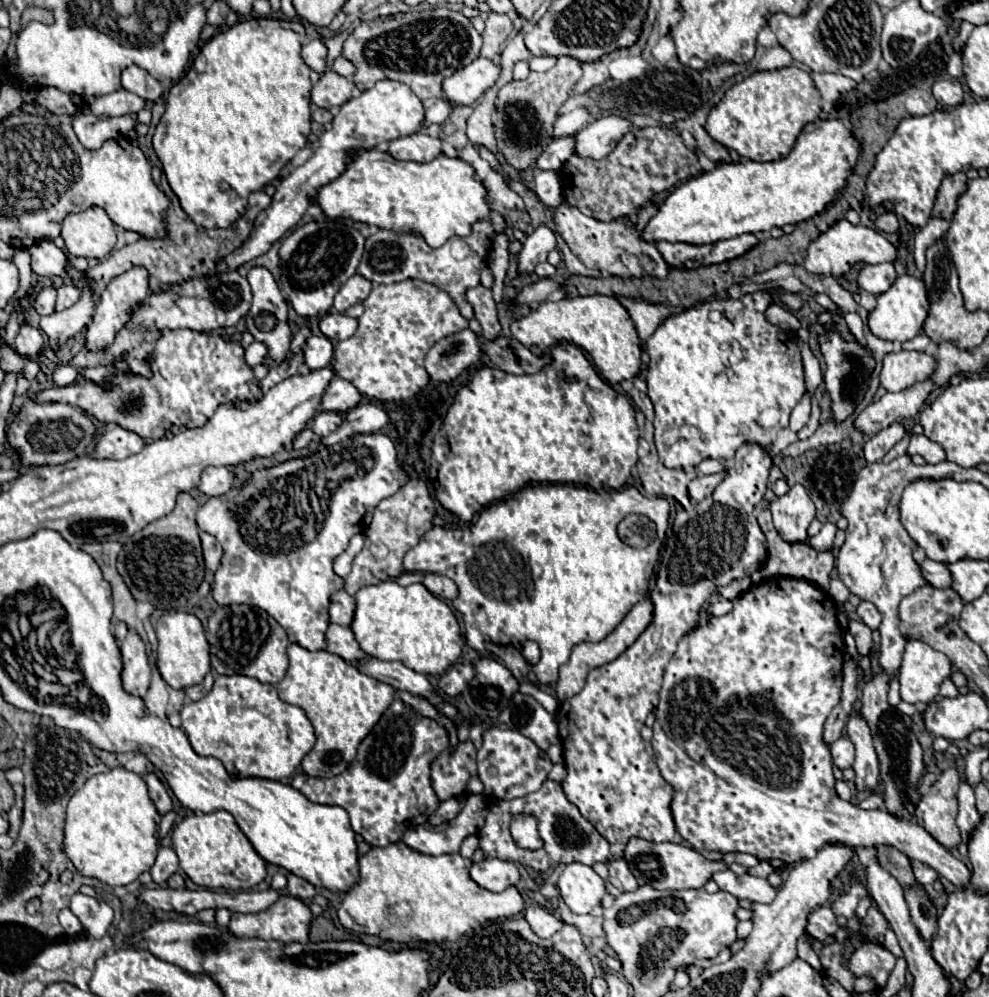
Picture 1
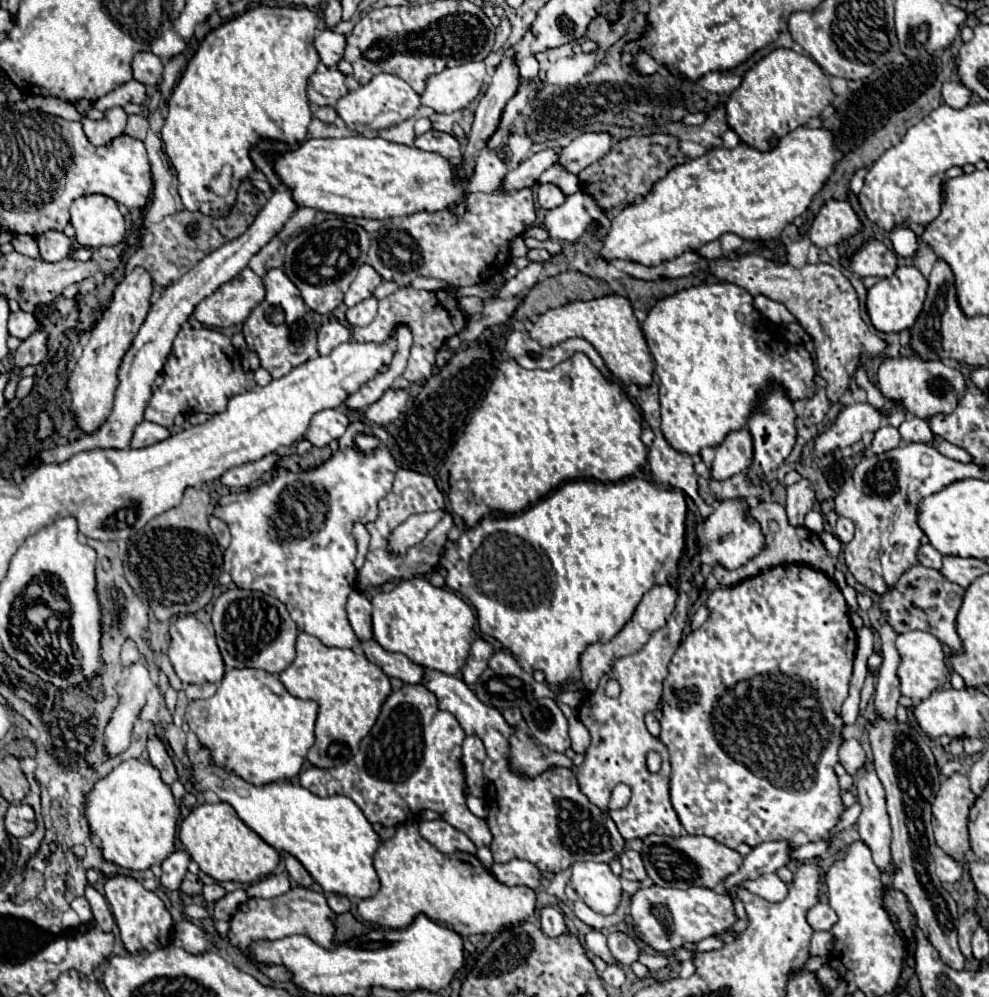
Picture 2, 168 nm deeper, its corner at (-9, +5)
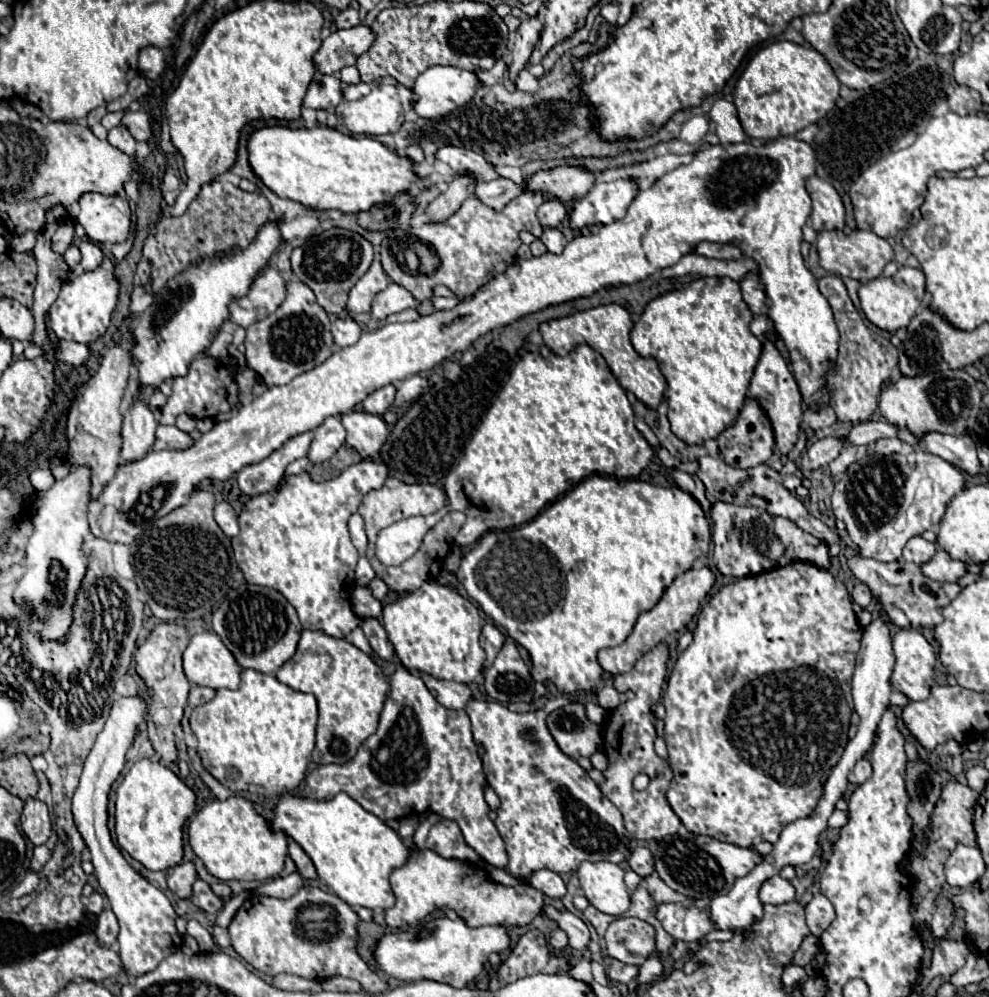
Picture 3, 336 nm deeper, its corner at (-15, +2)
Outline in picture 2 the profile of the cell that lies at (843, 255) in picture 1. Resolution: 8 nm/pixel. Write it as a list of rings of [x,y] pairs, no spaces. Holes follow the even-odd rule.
[[[829,200],[813,220],[809,238],[817,248],[827,250],[829,246],[837,246],[849,240],[861,232],[861,228],[863,224],[849,202]]]

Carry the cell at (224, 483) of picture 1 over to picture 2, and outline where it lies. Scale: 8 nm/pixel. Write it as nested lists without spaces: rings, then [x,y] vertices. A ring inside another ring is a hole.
[[[269,454],[269,456],[265,456],[257,462],[247,462],[247,464],[241,464],[241,466],[233,466],[221,476],[221,484],[227,486],[227,488],[247,486],[247,484],[255,482],[263,472],[271,470],[275,466],[275,462],[277,462],[277,456]]]

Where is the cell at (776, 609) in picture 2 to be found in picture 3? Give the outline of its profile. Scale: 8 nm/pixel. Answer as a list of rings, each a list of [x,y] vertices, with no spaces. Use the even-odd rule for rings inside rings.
[[[793,561],[785,567],[775,567],[771,571],[741,577],[735,583],[729,583],[721,587],[701,609],[697,627],[693,631],[691,645],[677,657],[667,689],[663,693],[663,705],[667,709],[665,715],[665,743],[669,751],[669,765],[673,771],[671,785],[667,789],[667,803],[675,811],[675,815],[681,819],[681,823],[697,835],[711,835],[719,841],[727,841],[739,847],[753,847],[761,841],[775,843],[779,839],[779,833],[785,825],[789,825],[795,819],[809,817],[817,805],[817,799],[821,795],[823,781],[827,781],[829,771],[835,767],[839,757],[843,755],[843,749],[847,745],[847,731],[849,731],[849,719],[851,719],[851,707],[853,700],[850,693],[851,677],[855,671],[855,657],[859,651],[859,641],[863,635],[863,627],[859,625],[853,607],[851,597],[841,581],[837,581],[827,569],[819,569],[811,563]]]

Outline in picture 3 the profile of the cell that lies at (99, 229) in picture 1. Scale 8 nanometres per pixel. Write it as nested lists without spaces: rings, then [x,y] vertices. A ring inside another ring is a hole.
[[[83,193],[77,221],[93,243],[121,243],[131,229],[131,209],[123,195]]]

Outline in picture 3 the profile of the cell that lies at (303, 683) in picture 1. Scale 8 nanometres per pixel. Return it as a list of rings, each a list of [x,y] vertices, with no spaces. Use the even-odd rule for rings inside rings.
[[[309,629],[301,633],[295,655],[279,667],[275,677],[295,691],[315,695],[319,705],[319,723],[313,761],[319,765],[347,763],[355,757],[357,747],[375,733],[383,701],[389,693],[387,677],[367,653],[345,639]]]

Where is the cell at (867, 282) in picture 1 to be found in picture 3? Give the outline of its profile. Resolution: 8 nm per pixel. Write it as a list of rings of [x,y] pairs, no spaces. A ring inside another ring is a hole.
[[[819,231],[817,233],[817,253],[819,253],[819,263],[825,271],[841,277],[853,277],[857,281],[863,279],[875,279],[883,273],[883,267],[893,259],[893,249],[891,245],[877,237],[871,231],[851,231],[849,235],[843,235],[841,231]]]

